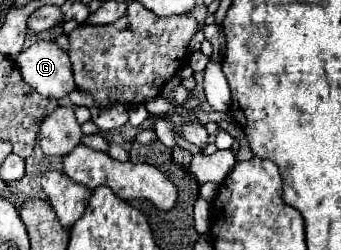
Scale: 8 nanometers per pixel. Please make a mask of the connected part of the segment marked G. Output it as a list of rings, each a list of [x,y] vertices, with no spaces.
[[[40,41],[16,57],[24,81],[48,99],[62,99],[75,89],[70,57],[54,41]]]

